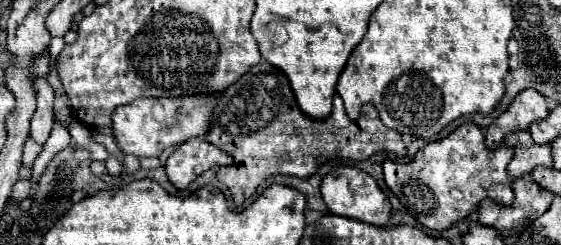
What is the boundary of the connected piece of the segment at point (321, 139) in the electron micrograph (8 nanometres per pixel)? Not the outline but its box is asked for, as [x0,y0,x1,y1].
[206,65,406,189]

